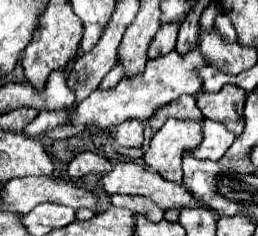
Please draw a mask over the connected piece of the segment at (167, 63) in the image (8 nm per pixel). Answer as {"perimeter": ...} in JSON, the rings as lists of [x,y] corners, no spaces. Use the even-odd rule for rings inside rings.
{"perimeter":[[[195,47],[187,55],[179,55],[177,51],[171,51],[167,55],[155,57],[147,61],[147,67],[141,75],[133,75],[131,79],[121,79],[117,87],[113,89],[95,89],[87,99],[77,103],[75,109],[65,109],[61,113],[49,113],[41,111],[25,129],[23,135],[27,137],[39,137],[47,133],[49,129],[55,129],[59,125],[83,125],[85,129],[97,127],[97,129],[111,129],[111,125],[117,125],[125,119],[149,119],[155,109],[167,105],[169,101],[175,101],[181,95],[195,95],[201,87],[201,79],[195,75],[197,67],[207,65],[199,49]]]}

